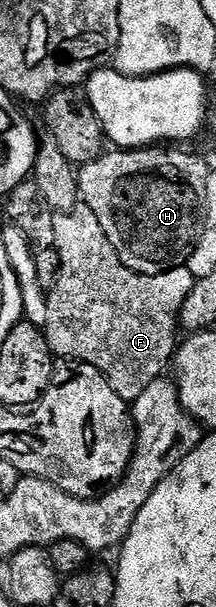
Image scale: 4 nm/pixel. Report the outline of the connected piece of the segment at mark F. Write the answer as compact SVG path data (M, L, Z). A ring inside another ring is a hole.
M79 203L72 211L55 213L54 226L56 227L56 247L58 248L58 278L54 280L53 285L49 286L46 294L48 321L44 328L46 342L50 344L50 352L58 359L83 361L92 367L96 367L96 371L100 371L104 375L104 379L108 379L112 391L116 391L116 395L120 395L120 399L132 403L137 397L144 395L145 389L150 384L156 383L165 374L162 373L165 369L167 372L171 368L174 354L180 344L178 337L178 333L180 334L180 322L178 316L184 307L184 299L188 299L188 295L194 290L196 278L192 275L189 267L169 269L167 273L157 273L151 277L132 271L116 255L112 243L108 243L108 235L104 235L104 227L100 227L100 219L96 219L96 215L92 215L92 211L87 205Z

